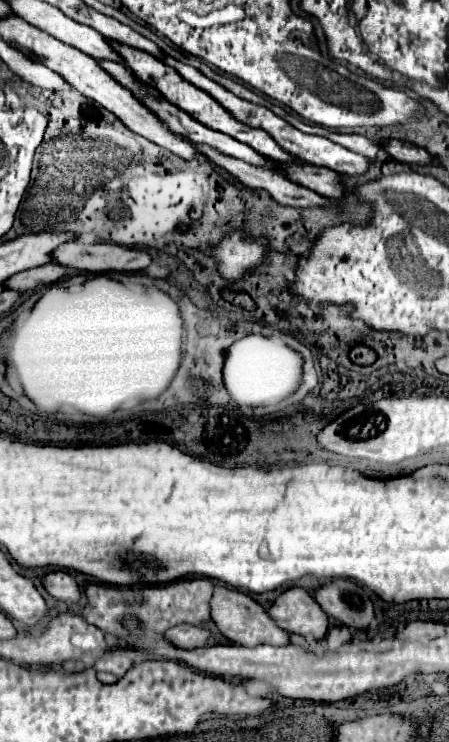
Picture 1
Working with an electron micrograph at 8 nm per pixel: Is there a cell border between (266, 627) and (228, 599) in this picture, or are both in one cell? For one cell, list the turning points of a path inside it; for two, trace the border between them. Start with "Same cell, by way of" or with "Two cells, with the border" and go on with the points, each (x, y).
Same cell, by way of (245, 614)

